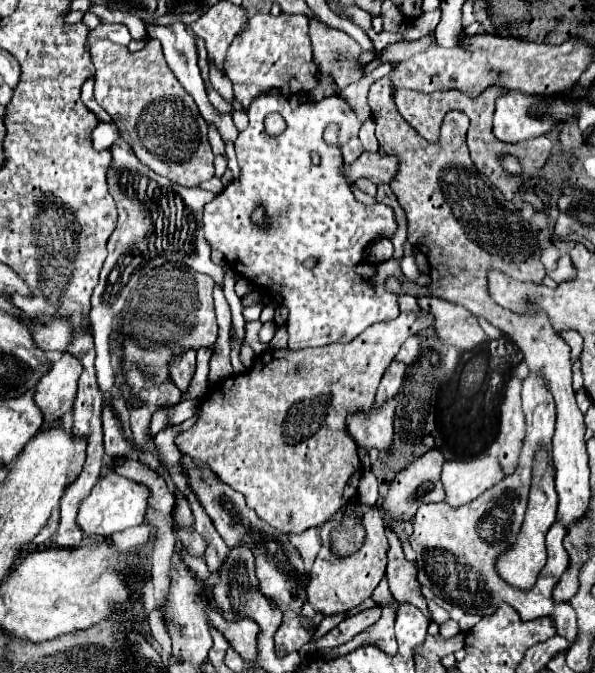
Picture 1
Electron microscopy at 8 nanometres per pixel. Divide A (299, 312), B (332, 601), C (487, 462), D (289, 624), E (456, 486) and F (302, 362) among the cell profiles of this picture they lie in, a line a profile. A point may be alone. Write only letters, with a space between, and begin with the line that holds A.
A
B
C E
D
F

